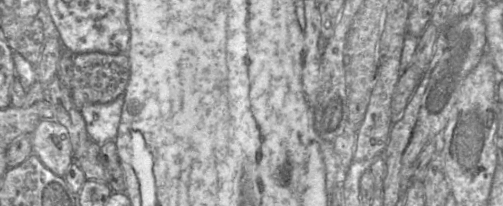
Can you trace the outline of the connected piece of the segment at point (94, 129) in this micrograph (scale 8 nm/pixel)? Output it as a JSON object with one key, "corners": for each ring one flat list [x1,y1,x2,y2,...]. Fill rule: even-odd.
{"corners":[[123,96,107,104,89,104,80,109,91,141,103,145,115,141,122,114]]}

